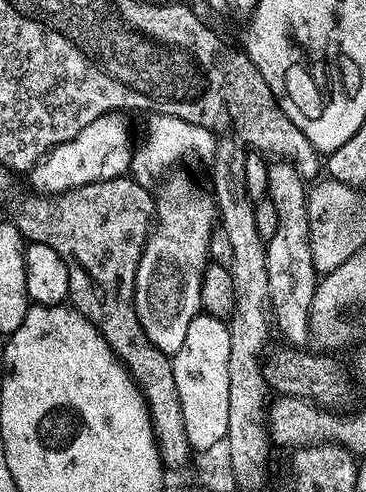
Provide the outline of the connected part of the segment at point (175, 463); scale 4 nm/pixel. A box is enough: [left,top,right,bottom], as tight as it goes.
[16,176,192,471]

